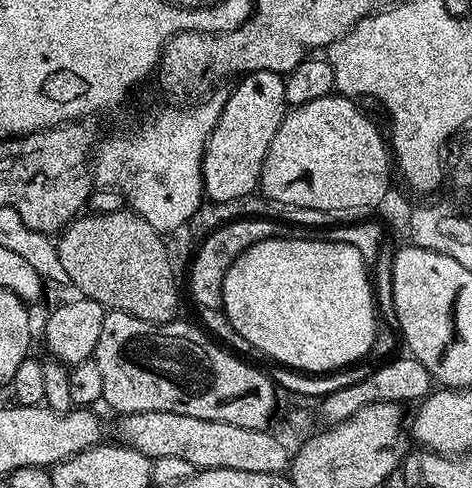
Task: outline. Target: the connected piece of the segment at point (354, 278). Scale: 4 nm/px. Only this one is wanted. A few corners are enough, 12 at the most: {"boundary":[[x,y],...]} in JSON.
{"boundary":[[270,238],[225,273],[224,315],[281,367],[369,357],[370,266]]}

